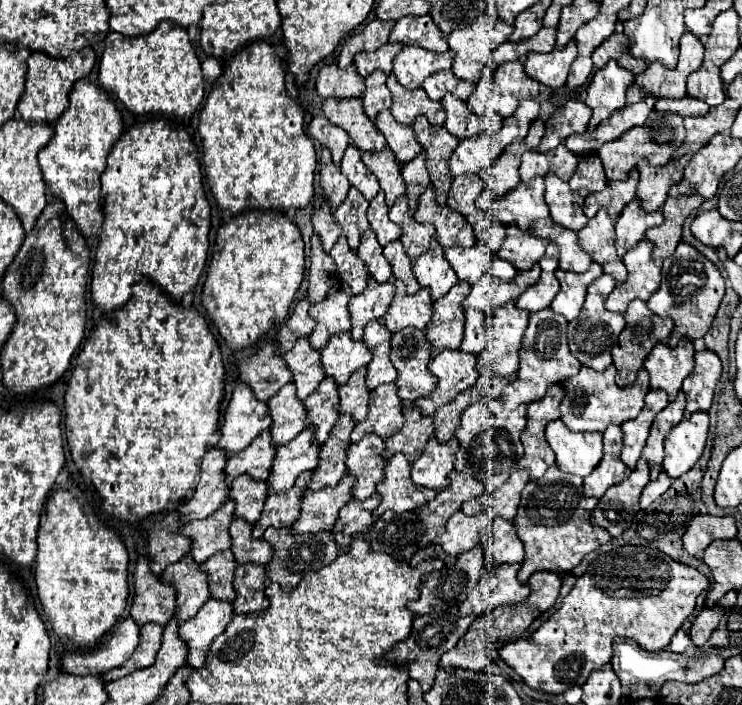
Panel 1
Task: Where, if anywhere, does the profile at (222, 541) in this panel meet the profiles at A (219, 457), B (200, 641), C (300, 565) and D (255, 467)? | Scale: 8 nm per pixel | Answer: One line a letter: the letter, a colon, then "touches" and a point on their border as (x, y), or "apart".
A: touches (207, 515)
B: apart
C: apart
D: apart

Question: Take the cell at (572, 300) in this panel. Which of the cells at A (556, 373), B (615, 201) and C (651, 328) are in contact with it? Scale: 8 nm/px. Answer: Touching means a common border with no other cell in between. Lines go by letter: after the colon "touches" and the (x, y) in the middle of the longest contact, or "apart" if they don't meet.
A: touches (558, 314)
B: apart
C: apart

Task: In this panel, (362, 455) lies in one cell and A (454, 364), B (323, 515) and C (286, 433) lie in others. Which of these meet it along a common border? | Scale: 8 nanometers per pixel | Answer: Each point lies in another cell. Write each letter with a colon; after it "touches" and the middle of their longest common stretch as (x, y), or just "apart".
A: apart
B: touches (353, 483)
C: apart

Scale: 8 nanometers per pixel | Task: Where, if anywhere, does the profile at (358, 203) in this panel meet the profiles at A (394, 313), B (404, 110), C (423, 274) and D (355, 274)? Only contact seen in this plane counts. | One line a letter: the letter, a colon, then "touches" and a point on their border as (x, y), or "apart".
A: apart
B: apart
C: apart
D: touches (348, 243)

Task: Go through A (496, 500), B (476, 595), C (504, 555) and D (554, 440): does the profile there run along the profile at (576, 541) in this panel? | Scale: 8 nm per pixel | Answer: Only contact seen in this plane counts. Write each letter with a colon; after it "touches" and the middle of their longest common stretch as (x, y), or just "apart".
A: touches (519, 500)
B: touches (518, 578)
C: touches (520, 541)
D: touches (572, 474)

